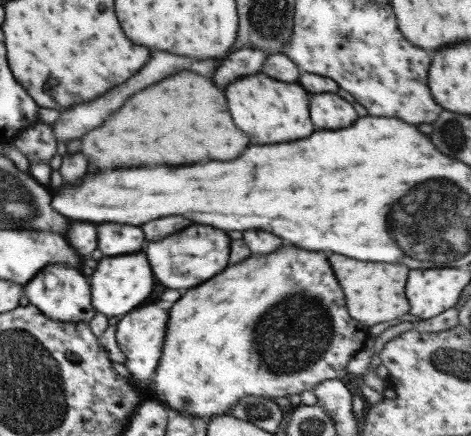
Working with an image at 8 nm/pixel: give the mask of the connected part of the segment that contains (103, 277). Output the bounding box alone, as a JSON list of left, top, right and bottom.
[88,251,154,318]

